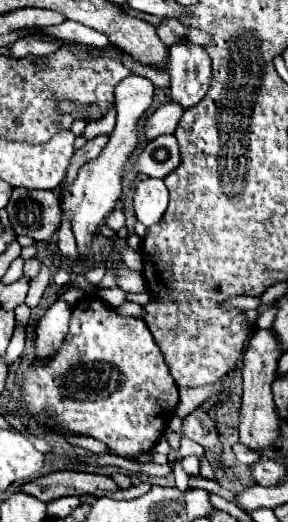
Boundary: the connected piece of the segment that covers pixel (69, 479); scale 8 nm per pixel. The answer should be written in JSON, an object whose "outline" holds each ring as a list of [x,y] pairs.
{"outline":[[[58,471],[44,477],[38,477],[30,483],[26,483],[24,493],[32,493],[44,503],[50,503],[60,497],[68,495],[88,495],[96,489],[108,489],[116,491],[118,485],[106,477],[106,475],[94,475],[94,473],[78,473],[78,471]]]}

